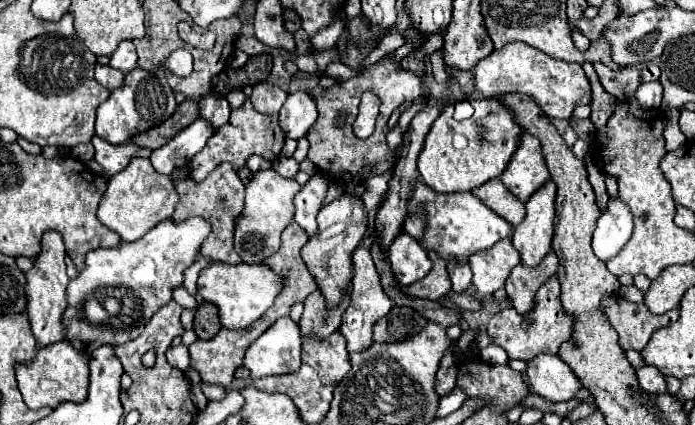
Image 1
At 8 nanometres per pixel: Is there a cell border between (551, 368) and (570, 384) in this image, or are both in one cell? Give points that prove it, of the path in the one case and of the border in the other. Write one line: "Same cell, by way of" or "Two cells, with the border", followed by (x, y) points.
Same cell, by way of (562, 376)

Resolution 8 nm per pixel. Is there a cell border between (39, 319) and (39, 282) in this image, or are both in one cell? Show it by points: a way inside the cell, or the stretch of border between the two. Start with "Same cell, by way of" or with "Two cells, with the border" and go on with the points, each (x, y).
Same cell, by way of (36, 306)

